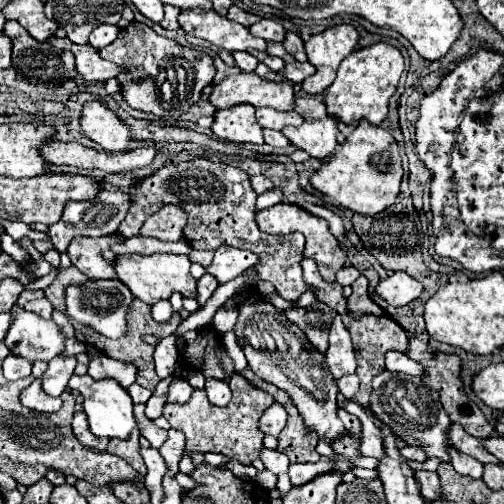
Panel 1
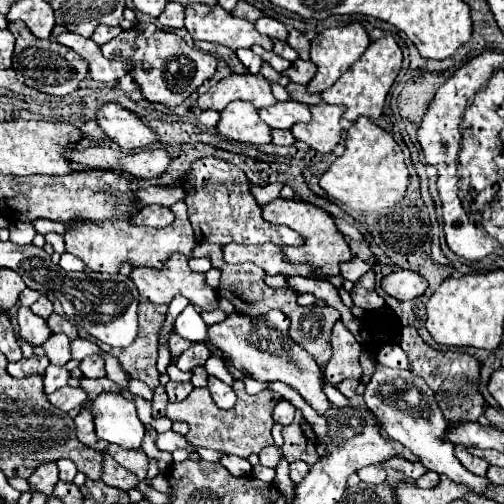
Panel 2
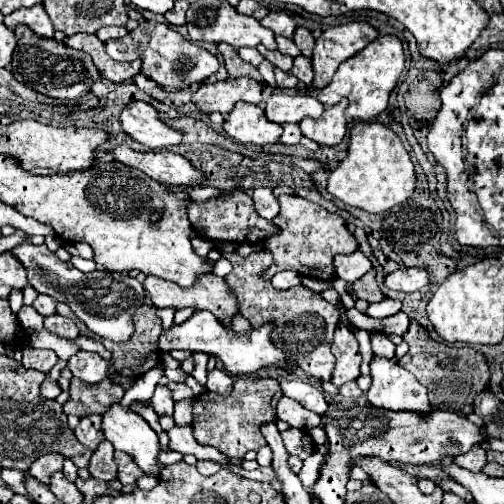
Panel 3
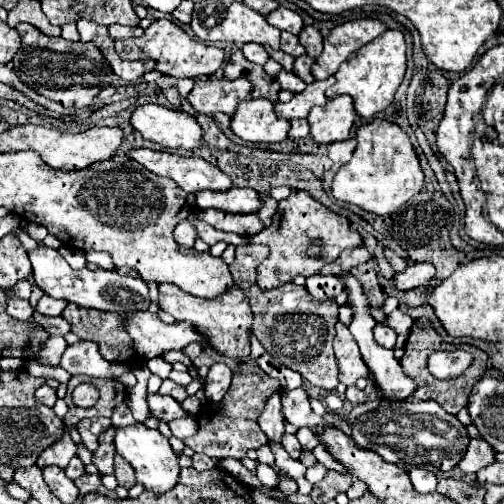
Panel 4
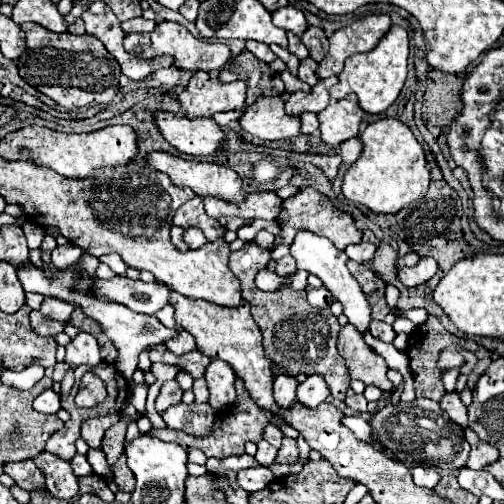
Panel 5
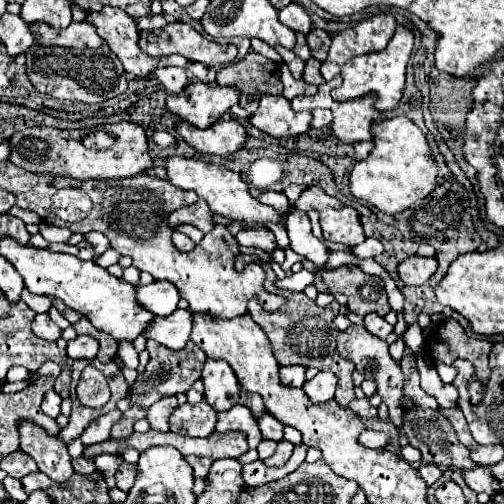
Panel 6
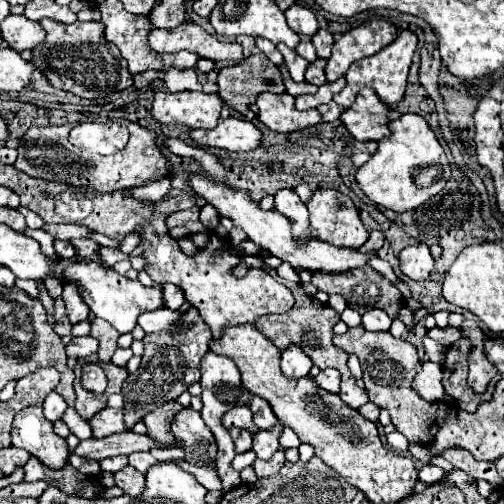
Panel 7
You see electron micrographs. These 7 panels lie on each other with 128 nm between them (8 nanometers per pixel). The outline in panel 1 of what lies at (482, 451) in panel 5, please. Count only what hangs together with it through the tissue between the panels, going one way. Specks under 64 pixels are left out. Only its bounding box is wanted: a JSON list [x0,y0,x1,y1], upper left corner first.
[450,448,484,478]

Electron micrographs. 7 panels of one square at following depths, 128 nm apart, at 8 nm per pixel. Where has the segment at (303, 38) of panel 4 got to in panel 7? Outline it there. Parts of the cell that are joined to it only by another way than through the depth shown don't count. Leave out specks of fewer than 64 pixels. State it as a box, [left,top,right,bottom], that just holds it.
[312,30,334,58]

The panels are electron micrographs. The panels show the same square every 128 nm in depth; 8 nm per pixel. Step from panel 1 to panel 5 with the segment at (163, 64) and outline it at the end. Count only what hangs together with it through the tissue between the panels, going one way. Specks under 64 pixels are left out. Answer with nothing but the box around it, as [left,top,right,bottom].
[124,22,232,72]

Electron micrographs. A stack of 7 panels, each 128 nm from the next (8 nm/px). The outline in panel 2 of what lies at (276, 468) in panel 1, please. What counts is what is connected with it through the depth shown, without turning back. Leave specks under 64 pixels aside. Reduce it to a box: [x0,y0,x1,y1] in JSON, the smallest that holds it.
[258,446,280,468]

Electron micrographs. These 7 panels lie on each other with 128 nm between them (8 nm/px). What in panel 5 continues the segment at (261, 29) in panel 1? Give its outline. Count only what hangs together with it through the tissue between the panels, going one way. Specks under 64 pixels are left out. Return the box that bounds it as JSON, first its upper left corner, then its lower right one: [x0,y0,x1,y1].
[272,6,308,34]

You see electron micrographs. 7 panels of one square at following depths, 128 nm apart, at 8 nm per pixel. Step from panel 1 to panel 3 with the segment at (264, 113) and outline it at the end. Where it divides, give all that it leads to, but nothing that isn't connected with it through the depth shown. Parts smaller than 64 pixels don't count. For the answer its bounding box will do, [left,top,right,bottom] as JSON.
[264,94,324,124]

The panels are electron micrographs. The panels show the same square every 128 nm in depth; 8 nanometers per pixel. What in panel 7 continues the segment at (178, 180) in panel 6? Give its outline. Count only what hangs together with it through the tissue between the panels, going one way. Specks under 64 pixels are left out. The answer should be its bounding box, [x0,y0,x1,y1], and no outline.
[190,174,376,274]

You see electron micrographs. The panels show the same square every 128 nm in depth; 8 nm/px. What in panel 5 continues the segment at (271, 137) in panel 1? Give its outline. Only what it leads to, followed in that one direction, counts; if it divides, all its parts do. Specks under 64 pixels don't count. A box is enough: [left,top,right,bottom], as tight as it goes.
[300,112,320,134]

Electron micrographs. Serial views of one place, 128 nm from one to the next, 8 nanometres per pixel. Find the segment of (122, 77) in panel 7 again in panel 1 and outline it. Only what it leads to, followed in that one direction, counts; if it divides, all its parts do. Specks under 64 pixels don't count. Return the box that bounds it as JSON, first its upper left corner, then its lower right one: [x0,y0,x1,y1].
[4,20,76,88]

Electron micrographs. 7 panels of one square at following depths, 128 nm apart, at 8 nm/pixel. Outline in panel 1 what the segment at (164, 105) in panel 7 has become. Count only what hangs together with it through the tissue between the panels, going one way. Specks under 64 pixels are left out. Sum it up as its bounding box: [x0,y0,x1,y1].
[210,74,294,110]

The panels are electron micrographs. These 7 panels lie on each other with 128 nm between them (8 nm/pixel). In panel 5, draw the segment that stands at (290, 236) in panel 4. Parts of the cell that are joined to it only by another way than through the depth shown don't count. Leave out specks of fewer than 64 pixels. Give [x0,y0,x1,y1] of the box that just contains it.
[276,188,362,250]

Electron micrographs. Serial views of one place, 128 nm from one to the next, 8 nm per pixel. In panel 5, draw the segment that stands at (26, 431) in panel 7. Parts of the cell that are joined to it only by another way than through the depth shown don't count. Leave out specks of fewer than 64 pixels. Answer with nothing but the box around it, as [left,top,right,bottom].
[32,452,78,500]

